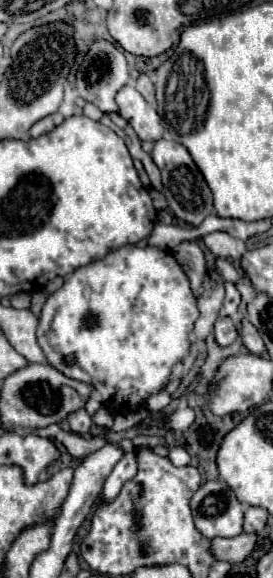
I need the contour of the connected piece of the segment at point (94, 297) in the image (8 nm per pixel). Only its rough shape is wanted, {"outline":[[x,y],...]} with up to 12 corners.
{"outline":[[121,246],[41,312],[49,364],[113,412],[161,392],[197,298],[171,252]]}

